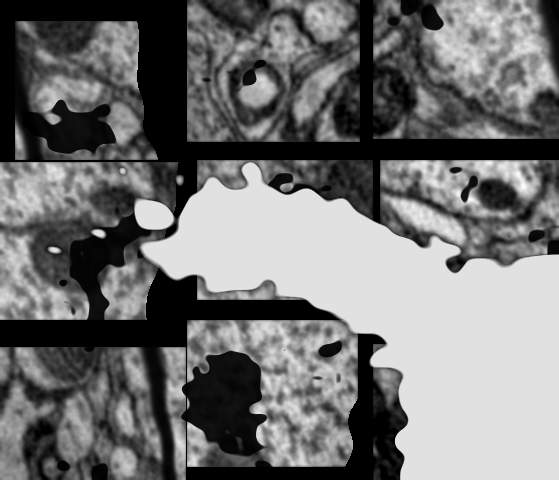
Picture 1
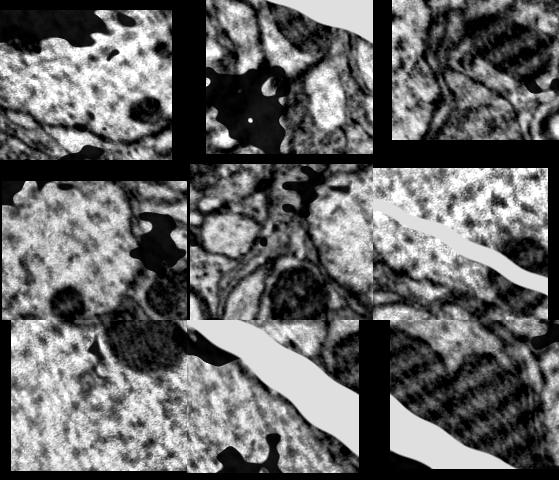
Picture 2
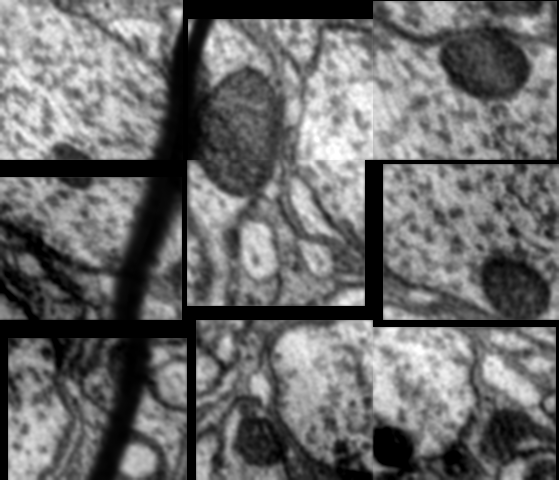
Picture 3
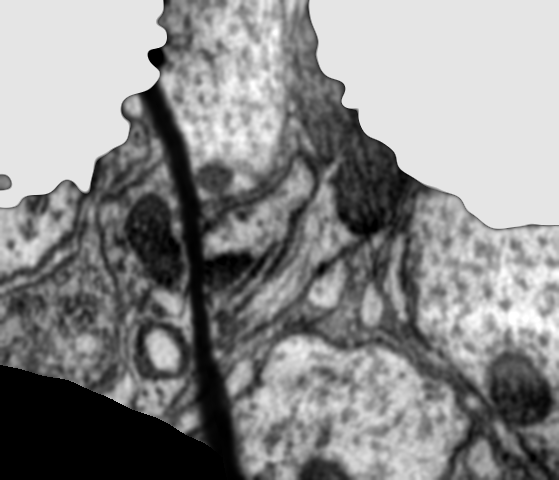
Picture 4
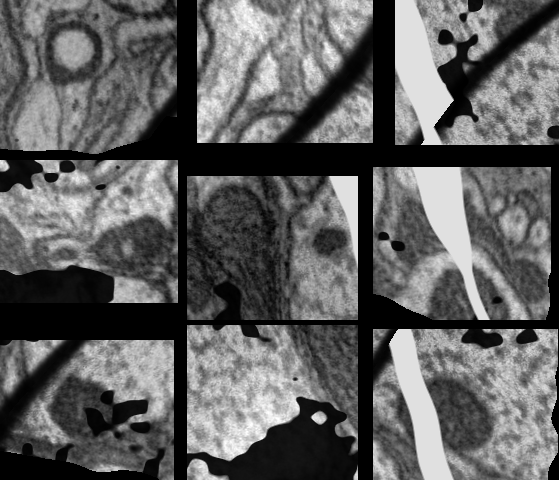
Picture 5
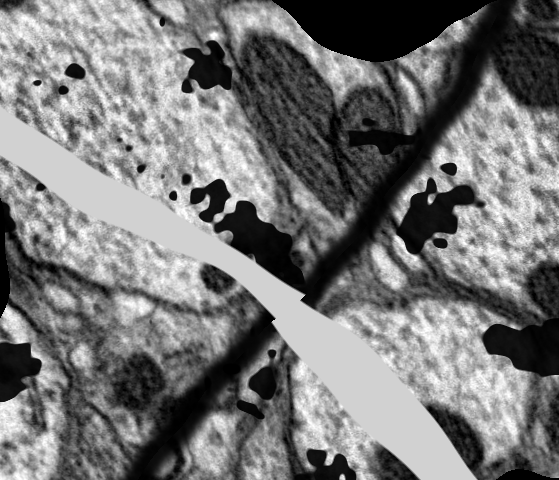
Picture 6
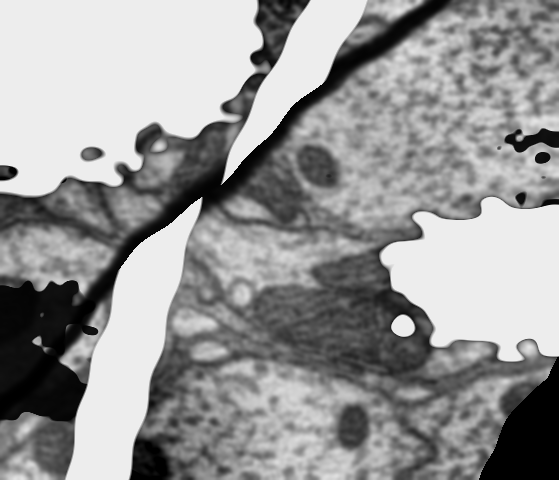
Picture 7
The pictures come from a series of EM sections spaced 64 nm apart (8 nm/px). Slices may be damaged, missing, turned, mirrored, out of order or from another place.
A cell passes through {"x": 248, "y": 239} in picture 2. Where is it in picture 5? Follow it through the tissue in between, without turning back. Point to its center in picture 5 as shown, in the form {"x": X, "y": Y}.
{"x": 135, "y": 298}

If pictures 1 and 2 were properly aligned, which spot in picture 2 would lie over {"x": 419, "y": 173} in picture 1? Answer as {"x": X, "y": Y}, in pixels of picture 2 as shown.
{"x": 76, "y": 107}

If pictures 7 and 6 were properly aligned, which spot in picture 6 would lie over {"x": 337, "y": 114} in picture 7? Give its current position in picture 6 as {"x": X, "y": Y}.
{"x": 160, "y": 276}

